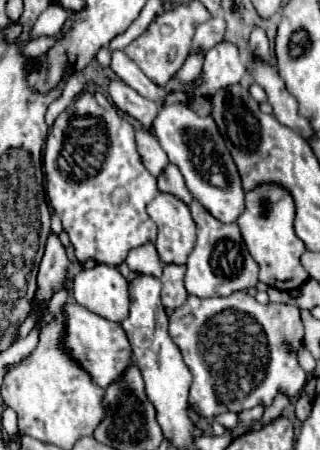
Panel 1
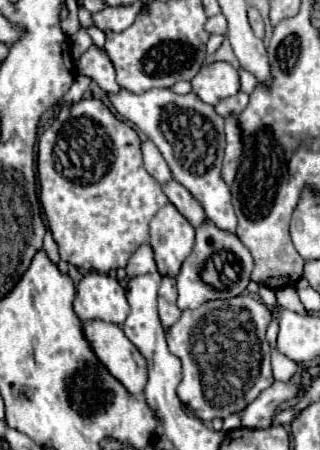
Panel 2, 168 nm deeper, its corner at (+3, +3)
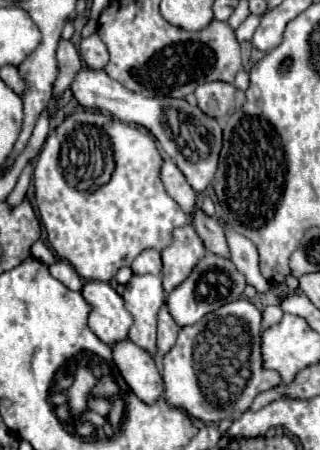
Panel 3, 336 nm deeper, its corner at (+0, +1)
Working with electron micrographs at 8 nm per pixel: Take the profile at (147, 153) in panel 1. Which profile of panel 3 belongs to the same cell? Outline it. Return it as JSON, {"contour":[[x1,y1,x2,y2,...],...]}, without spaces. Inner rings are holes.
{"contour":[[172,159,164,161,160,177,162,177,162,183,164,183,168,195,182,207,184,213,190,215,198,203,198,193,190,187,190,183,182,175,182,171,178,171,178,167]]}

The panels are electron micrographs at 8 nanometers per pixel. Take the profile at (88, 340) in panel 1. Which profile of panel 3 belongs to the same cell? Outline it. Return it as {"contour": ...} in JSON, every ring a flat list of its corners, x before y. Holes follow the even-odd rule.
{"contour":[[130,339,116,343,112,351,124,381,144,403,154,403,164,395,162,375,148,351,140,349]]}

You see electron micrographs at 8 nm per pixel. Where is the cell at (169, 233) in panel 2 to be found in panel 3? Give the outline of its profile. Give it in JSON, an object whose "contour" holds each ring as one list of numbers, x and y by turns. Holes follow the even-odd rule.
{"contour":[[192,225,174,231,174,243,166,251,162,251,164,291,170,293,174,287,178,287,204,255,206,247]]}

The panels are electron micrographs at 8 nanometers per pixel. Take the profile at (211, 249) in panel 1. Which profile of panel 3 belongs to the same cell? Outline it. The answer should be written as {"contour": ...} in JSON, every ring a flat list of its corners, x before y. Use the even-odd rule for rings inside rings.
{"contour":[[206,253,206,257,196,265,196,269,192,271,192,275,180,285,176,287,174,291,168,293,168,299,166,299,166,307,170,311,170,315,174,317,174,321,178,323,178,327,186,327,186,325,194,325,198,323,206,313,210,311,216,311,218,307,238,299,242,295,246,287,246,279,242,279,242,273,238,273,238,269,234,267,234,263,230,259,222,259,218,255,210,255],[212,273,224,273,226,279,230,281,230,287,222,287,220,283,210,283,208,281,208,275]]}

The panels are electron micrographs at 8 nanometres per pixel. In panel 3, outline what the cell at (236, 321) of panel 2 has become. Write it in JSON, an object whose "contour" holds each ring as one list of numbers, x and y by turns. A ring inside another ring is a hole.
{"contour":[[238,299,222,305,220,309,202,317,196,325,182,327,176,345,162,357,162,377,164,377,164,399,170,407,186,409,186,413,194,419,202,419,206,423,218,423,222,419,238,419,246,409,250,409,254,397,262,391,268,391,280,385,276,371,266,371,262,367,262,351,260,351,260,321,262,313,248,301]]}

